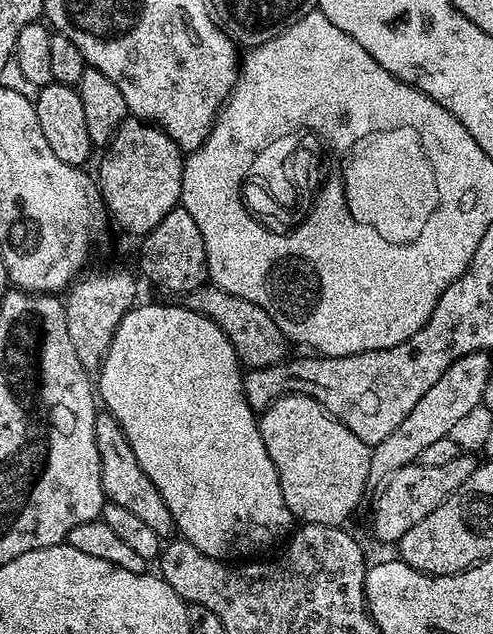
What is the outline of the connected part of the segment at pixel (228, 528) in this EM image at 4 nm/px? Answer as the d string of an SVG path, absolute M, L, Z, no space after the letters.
M143 302L133 306L122 318L104 359L104 365L98 373L99 399L103 407L111 412L112 417L122 426L134 450L134 458L138 458L138 466L146 470L150 482L158 486L158 494L162 494L166 506L170 506L170 514L176 523L177 533L194 546L198 546L202 554L217 558L248 558L251 557L248 556L251 552L264 552L271 544L279 545L294 528L294 517L282 498L278 470L274 470L274 462L270 462L266 442L262 442L257 413L248 405L244 393L244 377L240 357L236 355L236 348L232 345L231 338L209 316L203 316L191 306L183 308L180 304L143 304Z

